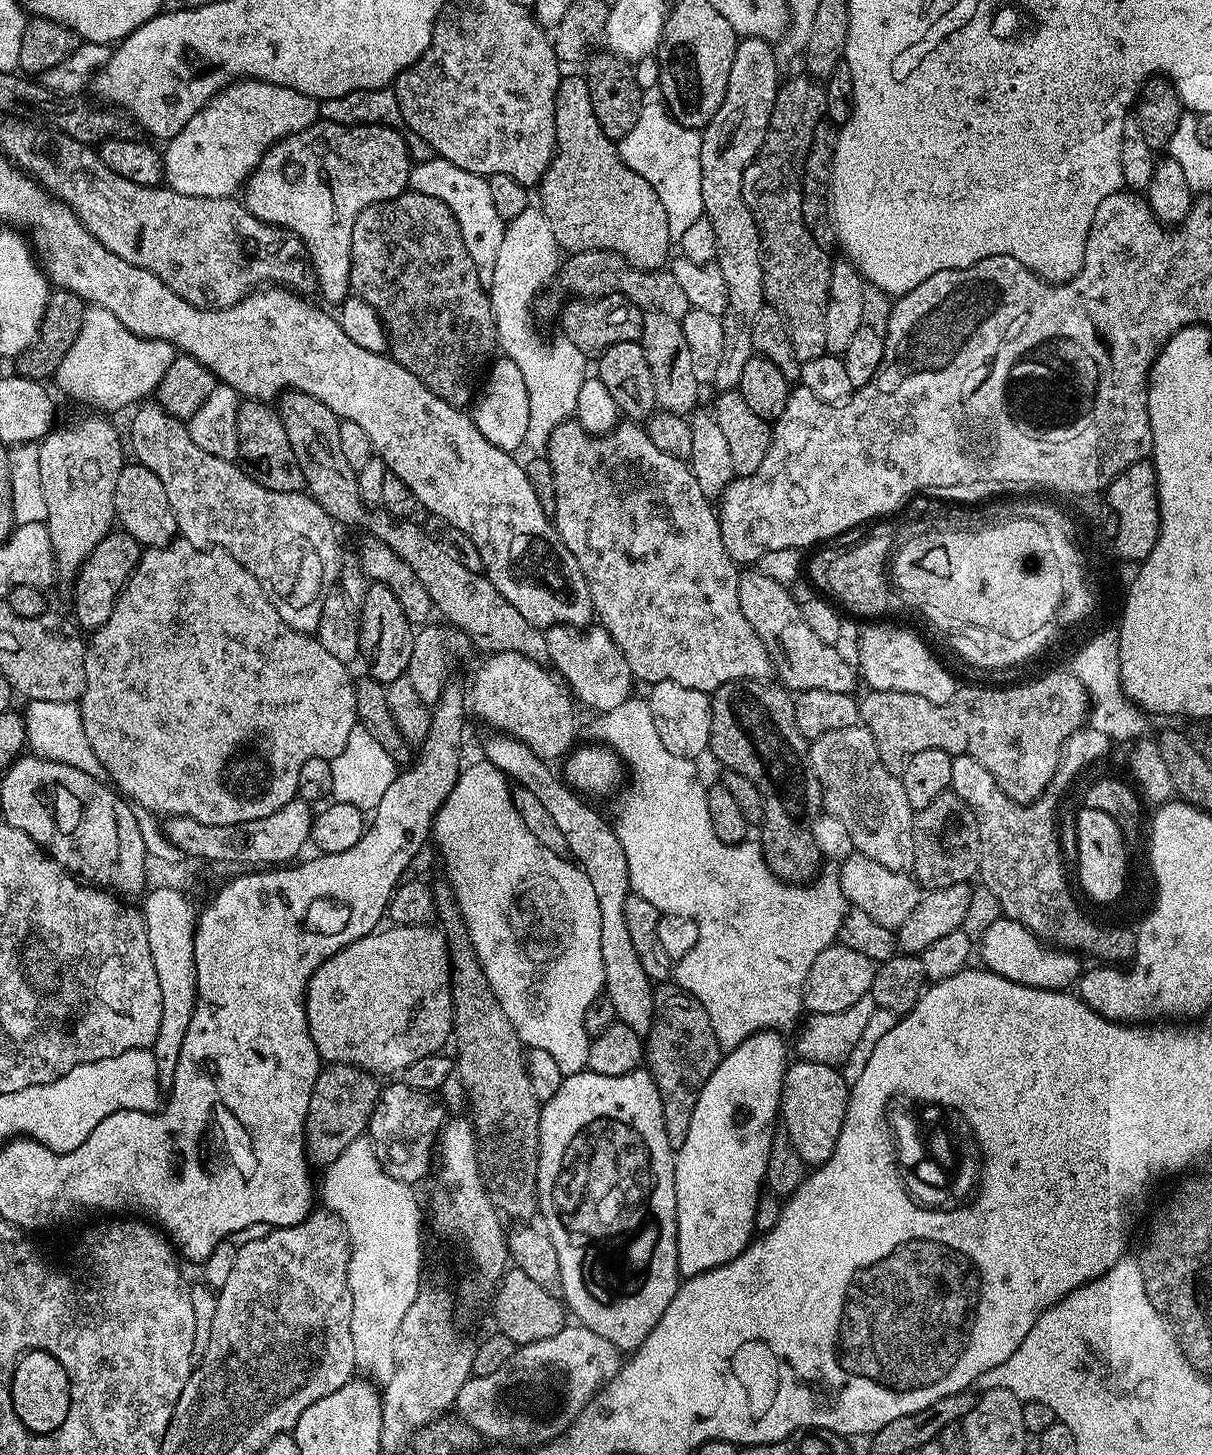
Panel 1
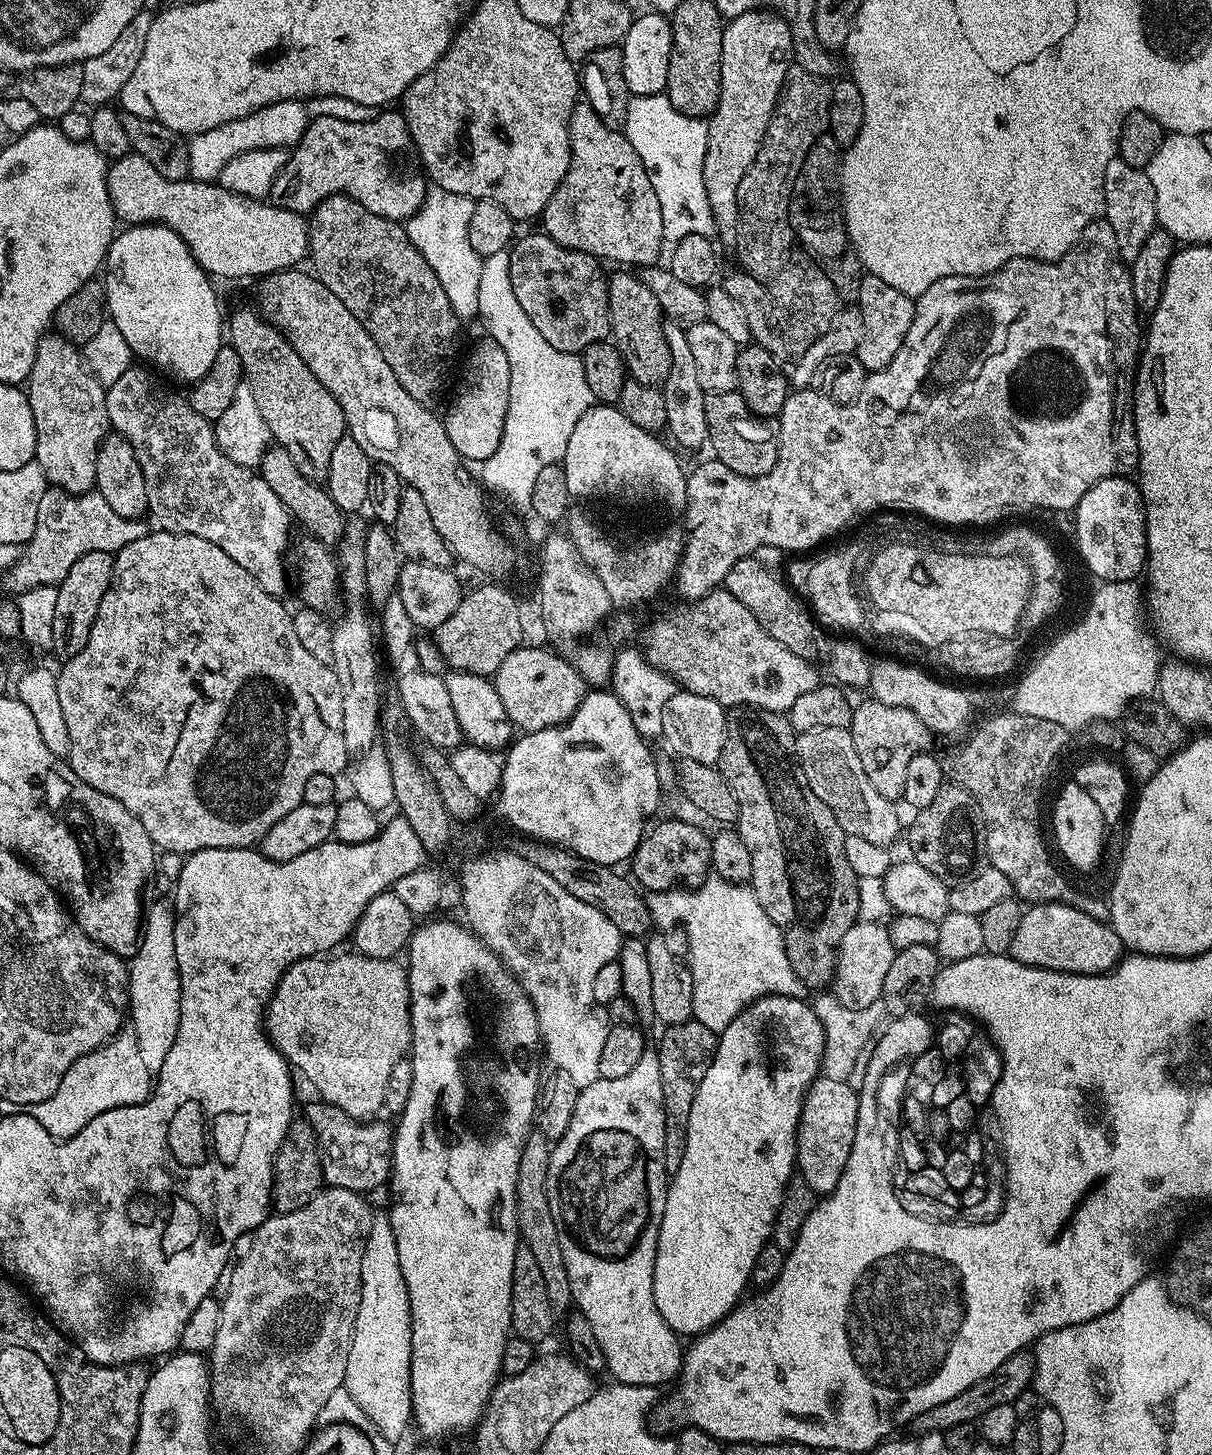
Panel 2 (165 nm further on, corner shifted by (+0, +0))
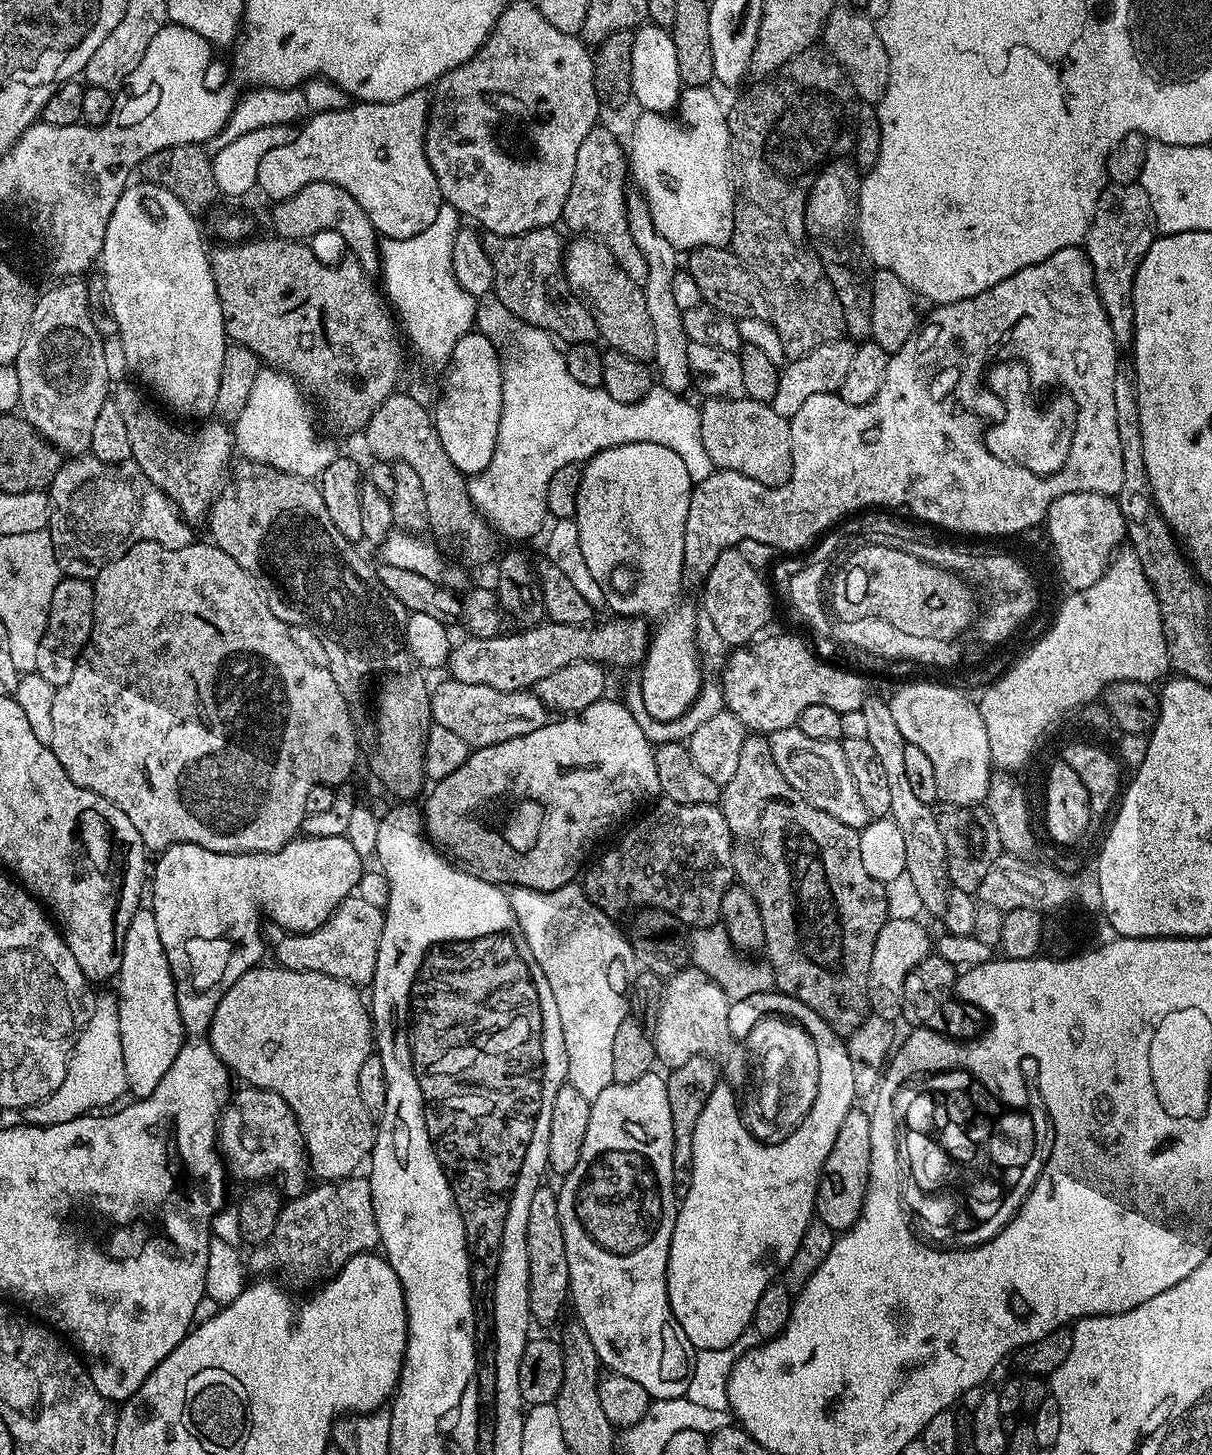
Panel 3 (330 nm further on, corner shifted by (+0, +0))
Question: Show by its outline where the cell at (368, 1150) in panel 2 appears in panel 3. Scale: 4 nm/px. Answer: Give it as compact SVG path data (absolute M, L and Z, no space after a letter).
M241 1087L241 1092L231 1093L228 1105L220 1114L218 1125L218 1151L224 1157L229 1173L248 1182L272 1182L285 1197L300 1196L310 1187L310 1165L304 1151L304 1136L296 1121L296 1115L290 1110L286 1098L274 1094L265 1088Z

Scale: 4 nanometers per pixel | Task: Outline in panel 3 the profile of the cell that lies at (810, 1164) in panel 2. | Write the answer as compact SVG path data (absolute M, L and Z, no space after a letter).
M854 1106L834 1140L834 1150L830 1150L830 1158L826 1158L826 1166L820 1175L820 1185L816 1191L815 1219L826 1222L830 1230L843 1234L858 1222L862 1214L864 1199L868 1193L870 1178L870 1115L860 1106Z

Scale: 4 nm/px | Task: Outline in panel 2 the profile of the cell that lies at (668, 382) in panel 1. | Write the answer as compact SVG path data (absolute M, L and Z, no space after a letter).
M616 270L616 273L608 276L608 305L612 323L610 336L616 347L620 349L624 365L628 367L629 377L643 384L663 385L666 374L670 374L670 346L666 346L666 334L664 333L666 317L660 310L658 298L650 294L650 290L641 282L635 271Z

